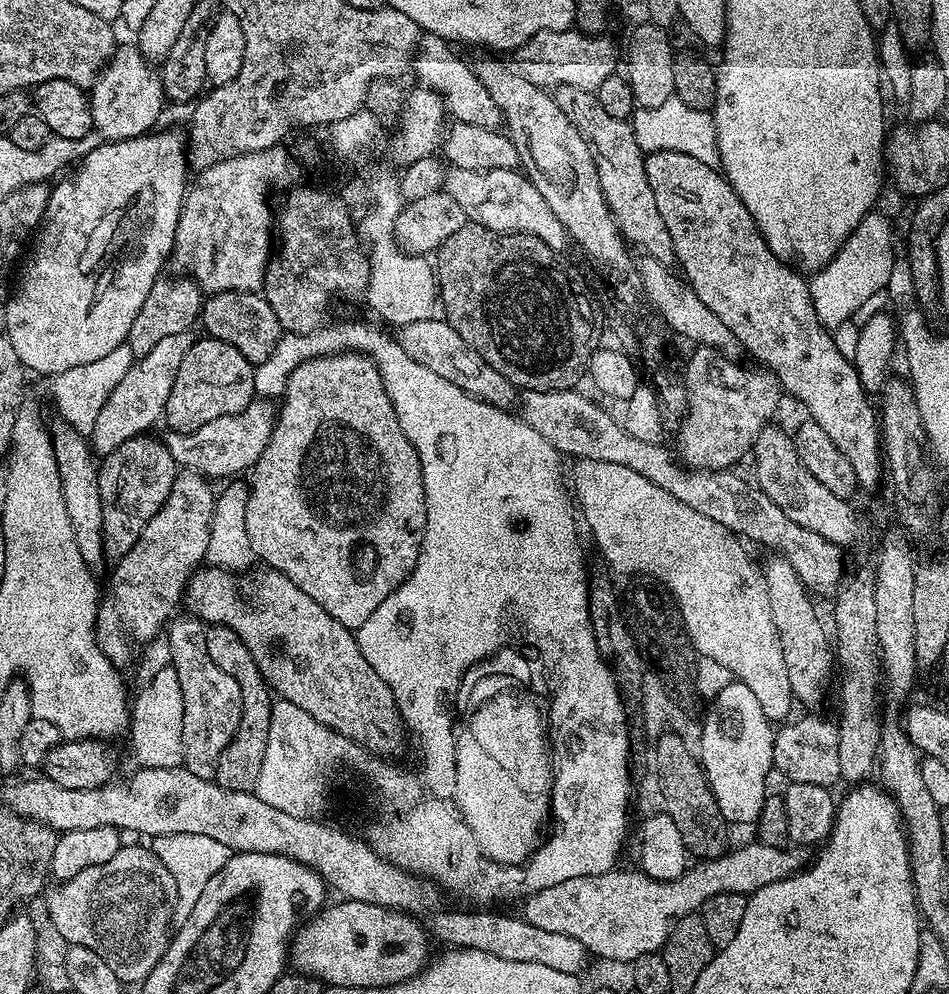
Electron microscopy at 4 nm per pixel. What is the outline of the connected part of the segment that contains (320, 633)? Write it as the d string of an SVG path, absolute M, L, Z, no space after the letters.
M211 566L197 568L186 589L187 611L197 620L204 621L205 625L224 624L234 630L234 634L246 642L246 650L254 654L254 662L262 678L279 699L294 702L294 706L306 710L306 714L310 714L310 718L314 718L318 724L325 724L335 732L343 732L349 740L365 749L373 748L376 751L373 753L381 757L392 758L395 752L402 751L406 737L404 719L400 716L390 686L386 686L386 682L378 678L378 670L366 662L356 641L355 631L322 610L322 606L318 606L318 602L306 594L306 590L290 582L286 574L267 566L261 569L248 584L249 590L256 592L255 604L252 600L240 600L240 584L236 581L239 579L233 573Z

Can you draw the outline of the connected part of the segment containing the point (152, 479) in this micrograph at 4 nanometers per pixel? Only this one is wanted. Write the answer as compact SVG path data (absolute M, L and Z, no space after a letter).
M145 434L130 438L118 446L109 456L99 461L96 485L102 494L102 518L104 519L104 551L109 557L121 558L138 542L146 522L162 510L166 498L176 481L178 466L164 445L163 439L151 440Z

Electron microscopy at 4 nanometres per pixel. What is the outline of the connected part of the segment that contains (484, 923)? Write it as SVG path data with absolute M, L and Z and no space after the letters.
M452 908L447 915L438 914L434 922L425 922L425 928L433 941L438 940L446 948L472 948L482 950L492 957L508 962L538 962L550 970L581 975L590 953L580 939L570 938L568 934L551 933L542 927L530 926L521 917L506 916L488 912L492 910L476 910L480 912L462 912Z

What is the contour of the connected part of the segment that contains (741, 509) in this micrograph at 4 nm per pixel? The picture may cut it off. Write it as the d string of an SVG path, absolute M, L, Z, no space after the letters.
M580 390L525 391L519 400L518 412L523 420L538 430L538 434L542 434L542 438L546 438L546 442L550 442L550 446L554 446L565 457L618 462L620 466L638 470L638 474L642 474L654 486L662 486L662 490L674 494L674 498L690 506L690 510L698 510L698 514L706 514L706 518L718 522L718 526L726 526L726 530L735 532L745 541L757 540L772 548L768 550L787 558L809 593L817 597L835 597L846 576L841 545L786 518L784 511L759 486L752 482L747 484L736 470L709 472L685 466L671 451L668 453L664 449L663 443L651 444L634 438L634 434L630 434L617 417L615 420L606 409L599 408L590 397L583 396Z

